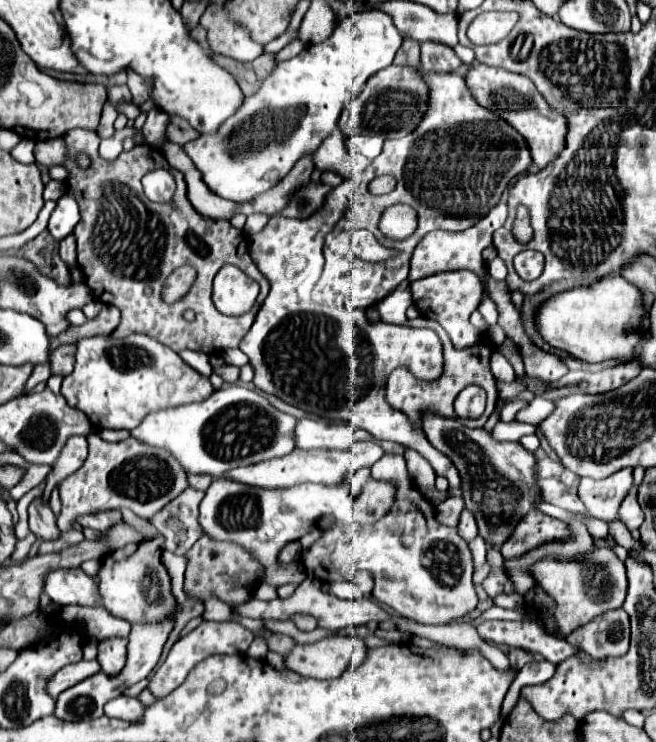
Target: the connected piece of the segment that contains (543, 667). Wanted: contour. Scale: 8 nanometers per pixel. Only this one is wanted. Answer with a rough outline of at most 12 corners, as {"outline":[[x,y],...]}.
{"outline":[[546,660],[526,664],[512,682],[502,716],[508,716],[522,686],[544,684],[554,676]]}

